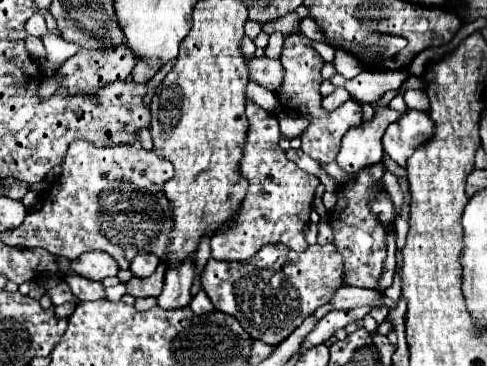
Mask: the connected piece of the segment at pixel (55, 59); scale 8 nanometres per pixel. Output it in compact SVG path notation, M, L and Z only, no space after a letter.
M51 32L43 38L43 44L45 44L45 50L47 50L47 60L41 66L43 66L43 72L47 76L53 74L53 66L63 64L67 58L71 58L79 50L75 44L65 42L63 38L59 38L59 36L51 34Z

